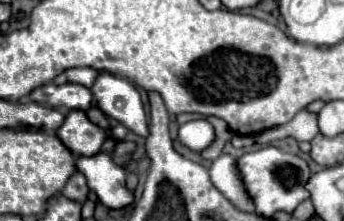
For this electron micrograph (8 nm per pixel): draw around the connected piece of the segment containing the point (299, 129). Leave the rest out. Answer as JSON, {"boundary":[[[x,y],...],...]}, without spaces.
{"boundary":[[[307,108],[299,110],[299,114],[295,114],[295,118],[283,126],[273,126],[271,130],[263,130],[255,136],[257,144],[269,144],[273,140],[281,140],[281,138],[295,138],[295,140],[313,140],[313,136],[319,132],[317,126],[317,114],[309,112]]]}

